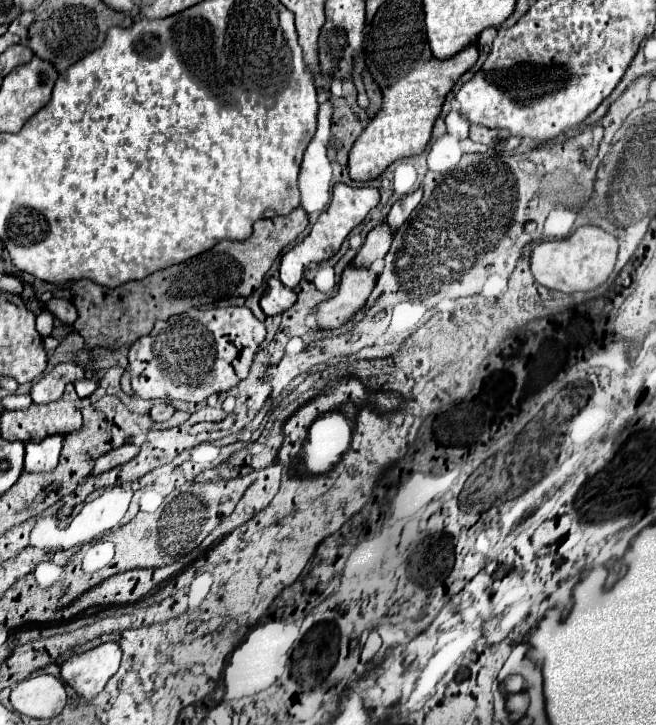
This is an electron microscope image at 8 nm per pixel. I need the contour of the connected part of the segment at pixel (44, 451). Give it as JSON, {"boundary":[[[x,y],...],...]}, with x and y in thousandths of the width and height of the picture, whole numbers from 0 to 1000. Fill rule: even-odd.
{"boundary":[[[78,600],[59,611],[41,611],[38,647],[47,647],[50,652],[63,652],[63,650],[78,650],[81,644],[87,644],[93,608],[96,608],[96,600]]]}

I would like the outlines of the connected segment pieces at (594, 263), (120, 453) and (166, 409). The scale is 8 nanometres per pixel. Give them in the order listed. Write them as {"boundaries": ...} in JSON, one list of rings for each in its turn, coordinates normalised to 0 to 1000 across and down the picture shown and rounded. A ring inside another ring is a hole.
{"boundaries":[[[[889,310],[861,330],[816,335],[809,343],[809,377],[834,399],[846,399],[855,404],[901,401],[928,385],[938,368],[938,357],[941,357],[938,324],[907,310]]],[[[191,611],[191,614],[184,614],[184,617],[178,617],[178,619],[169,619],[169,622],[163,622],[157,630],[148,633],[148,641],[145,641],[142,652],[151,655],[151,652],[166,650],[166,647],[172,647],[172,644],[178,644],[178,641],[188,641],[191,636],[200,636],[209,625],[212,625],[212,617],[203,614],[203,611]]],[[[252,553],[236,556],[233,564],[227,567],[227,572],[230,572],[230,578],[233,578],[236,583],[242,583],[242,581],[258,581],[264,570],[267,570],[267,561],[264,561],[261,556],[252,556]]]]}

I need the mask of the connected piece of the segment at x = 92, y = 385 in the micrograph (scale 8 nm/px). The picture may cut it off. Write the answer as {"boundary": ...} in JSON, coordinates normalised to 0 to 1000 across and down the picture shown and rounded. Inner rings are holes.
{"boundary":[[[130,517],[127,523],[117,523],[114,526],[114,538],[122,549],[133,549],[148,537],[148,531],[151,531],[148,523]]]}

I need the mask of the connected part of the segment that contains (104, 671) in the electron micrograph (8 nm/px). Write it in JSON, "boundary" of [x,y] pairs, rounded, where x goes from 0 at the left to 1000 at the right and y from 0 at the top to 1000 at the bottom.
{"boundary":[[[163,884],[130,901],[99,909],[93,917],[93,937],[108,945],[127,964],[136,964],[154,956],[160,942],[178,928],[181,912],[181,887]]]}

